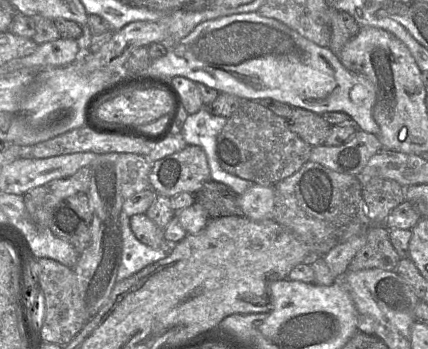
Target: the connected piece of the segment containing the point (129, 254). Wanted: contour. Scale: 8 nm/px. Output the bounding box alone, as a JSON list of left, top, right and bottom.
[116,211,174,282]

